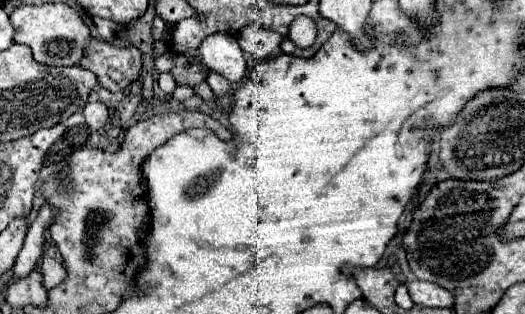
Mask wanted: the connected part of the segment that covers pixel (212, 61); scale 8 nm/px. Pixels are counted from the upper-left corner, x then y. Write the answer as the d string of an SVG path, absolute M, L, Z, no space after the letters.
M212 34L200 46L202 62L222 74L232 84L240 82L246 74L246 58L238 40L230 34Z

